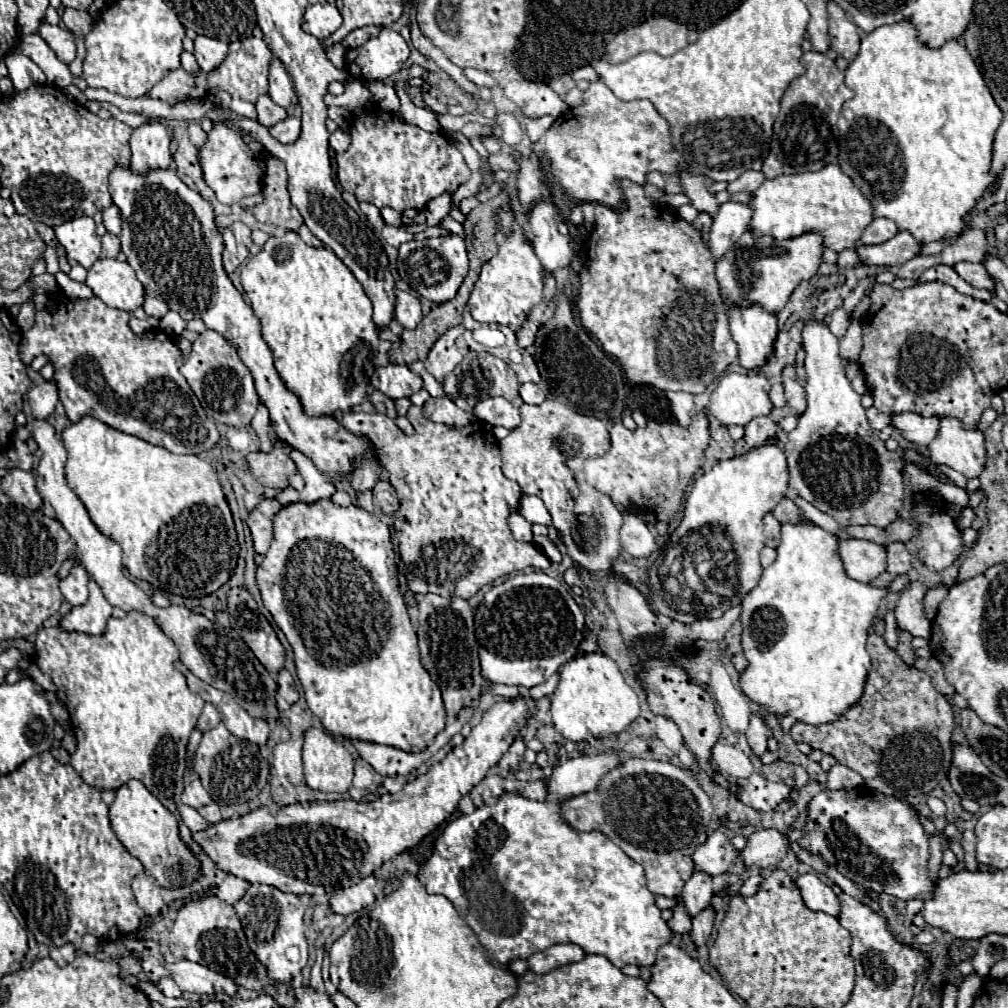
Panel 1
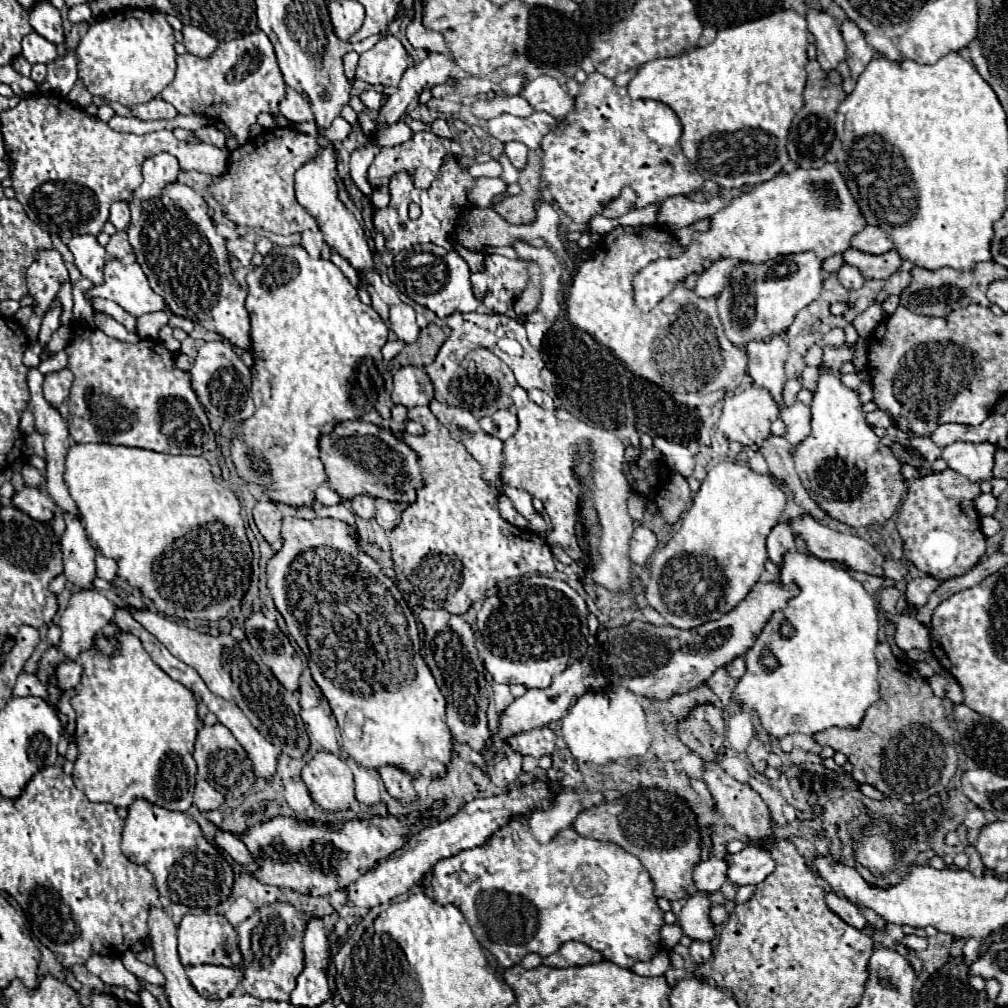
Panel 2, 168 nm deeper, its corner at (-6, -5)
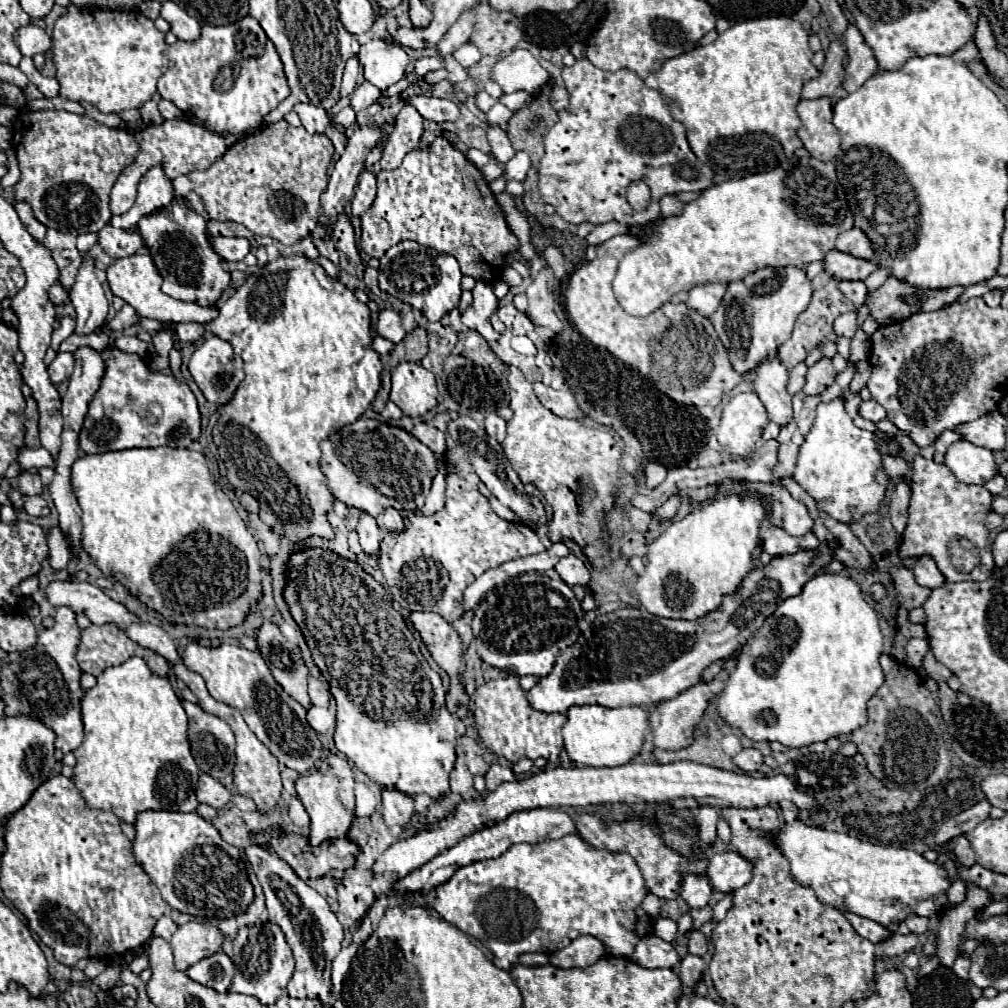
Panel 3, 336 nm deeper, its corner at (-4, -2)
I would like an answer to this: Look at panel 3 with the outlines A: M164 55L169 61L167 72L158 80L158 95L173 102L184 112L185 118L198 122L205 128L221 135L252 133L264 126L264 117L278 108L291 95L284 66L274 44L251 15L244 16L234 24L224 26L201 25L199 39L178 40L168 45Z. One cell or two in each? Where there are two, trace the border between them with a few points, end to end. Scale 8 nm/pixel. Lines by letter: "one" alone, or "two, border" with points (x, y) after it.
A: one

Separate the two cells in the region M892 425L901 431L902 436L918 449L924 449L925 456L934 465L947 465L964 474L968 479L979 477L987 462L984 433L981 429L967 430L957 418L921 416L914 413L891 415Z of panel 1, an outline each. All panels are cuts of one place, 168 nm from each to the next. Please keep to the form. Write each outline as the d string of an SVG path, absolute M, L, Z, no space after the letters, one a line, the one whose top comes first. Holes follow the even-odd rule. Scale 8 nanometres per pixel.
M914 413L891 415L892 425L901 431L902 436L918 449L925 449L937 437L941 419L937 416L921 416Z
M957 418L941 419L937 437L924 449L934 465L947 465L968 479L979 477L987 462L984 433L967 430Z

